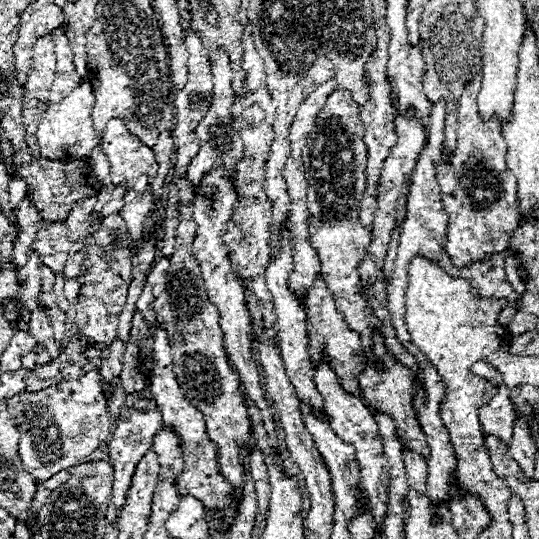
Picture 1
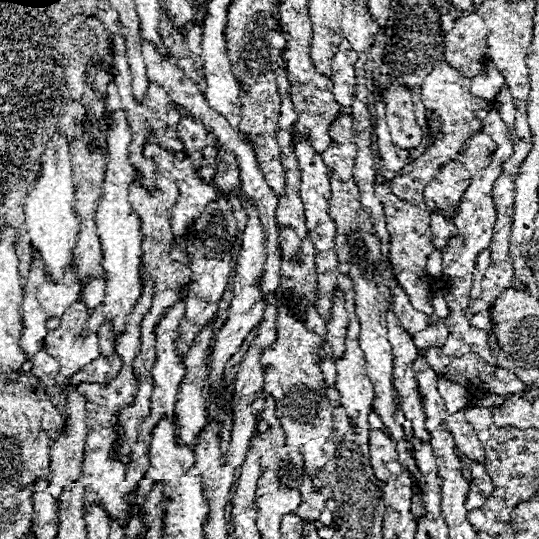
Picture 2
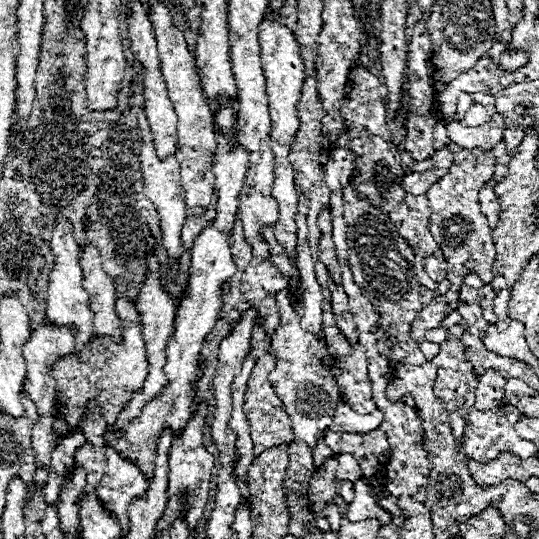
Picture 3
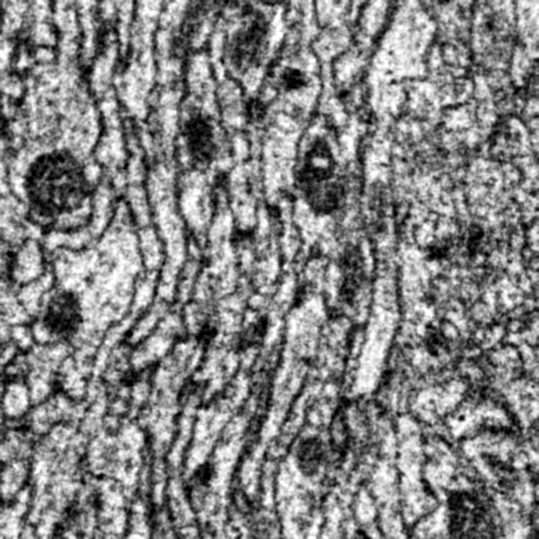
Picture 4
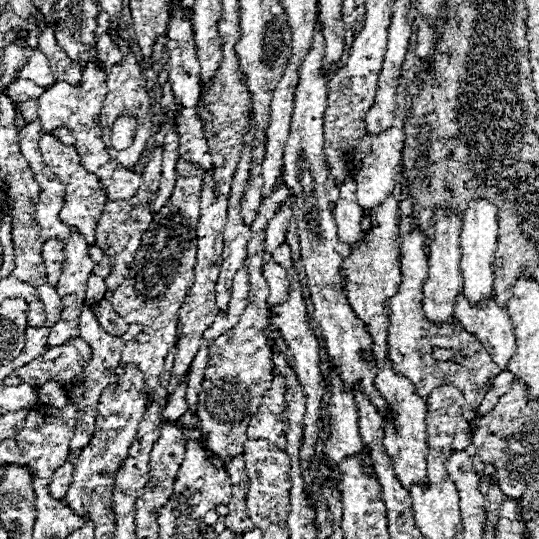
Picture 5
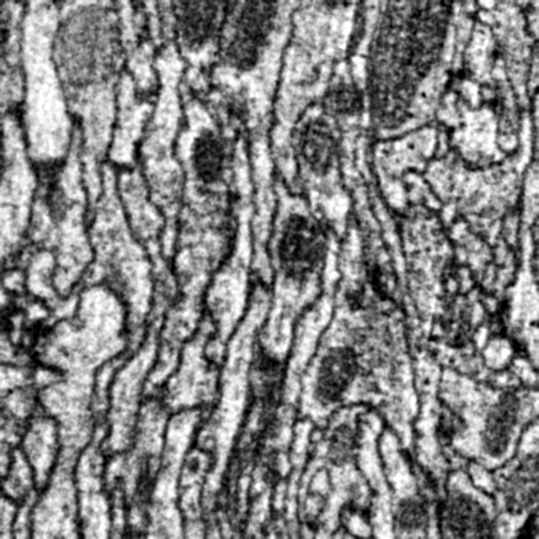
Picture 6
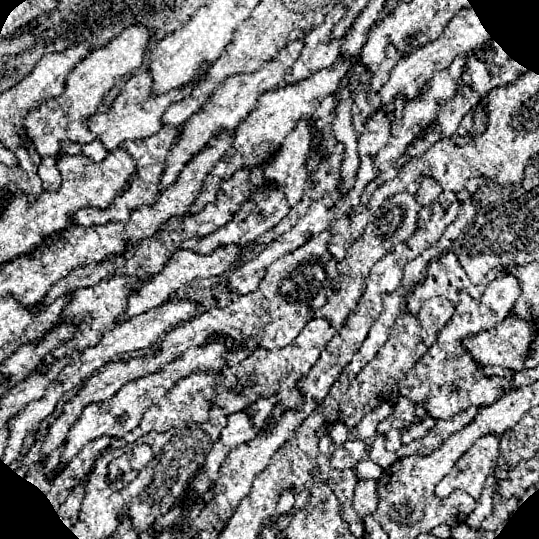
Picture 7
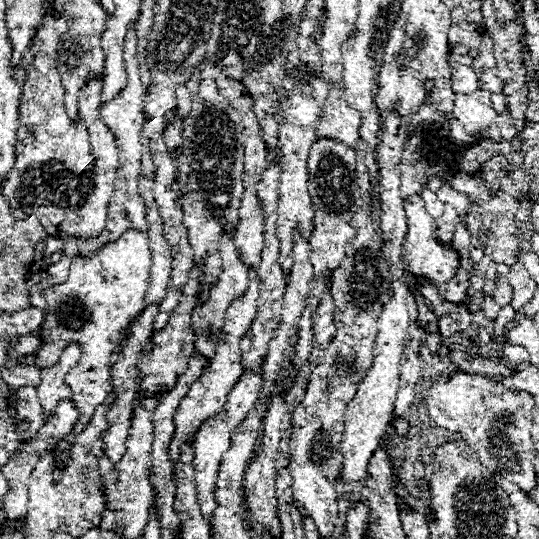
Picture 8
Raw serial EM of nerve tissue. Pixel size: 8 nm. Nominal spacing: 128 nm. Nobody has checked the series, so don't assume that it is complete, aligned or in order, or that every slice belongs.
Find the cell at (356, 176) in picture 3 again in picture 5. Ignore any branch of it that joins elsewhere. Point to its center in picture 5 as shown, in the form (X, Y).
(118, 232)

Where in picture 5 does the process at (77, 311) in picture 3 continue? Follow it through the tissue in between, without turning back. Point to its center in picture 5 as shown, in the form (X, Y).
(478, 238)

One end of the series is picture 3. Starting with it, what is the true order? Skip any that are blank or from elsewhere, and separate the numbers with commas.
3, 5, 2, 7, 6, 1, 8, 4

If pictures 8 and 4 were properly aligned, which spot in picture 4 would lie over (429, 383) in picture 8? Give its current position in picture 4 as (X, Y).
(418, 390)

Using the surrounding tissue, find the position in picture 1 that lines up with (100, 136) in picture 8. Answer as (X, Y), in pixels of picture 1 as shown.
(427, 129)

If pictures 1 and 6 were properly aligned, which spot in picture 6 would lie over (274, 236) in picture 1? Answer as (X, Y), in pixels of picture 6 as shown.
(264, 236)

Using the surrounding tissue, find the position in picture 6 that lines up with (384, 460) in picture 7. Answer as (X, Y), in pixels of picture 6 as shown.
(487, 316)

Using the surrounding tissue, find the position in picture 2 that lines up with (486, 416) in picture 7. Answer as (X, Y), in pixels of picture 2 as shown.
(516, 213)

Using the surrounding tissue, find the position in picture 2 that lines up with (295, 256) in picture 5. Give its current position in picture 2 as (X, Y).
(235, 258)

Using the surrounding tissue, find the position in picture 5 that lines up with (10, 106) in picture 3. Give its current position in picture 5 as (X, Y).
(528, 106)

